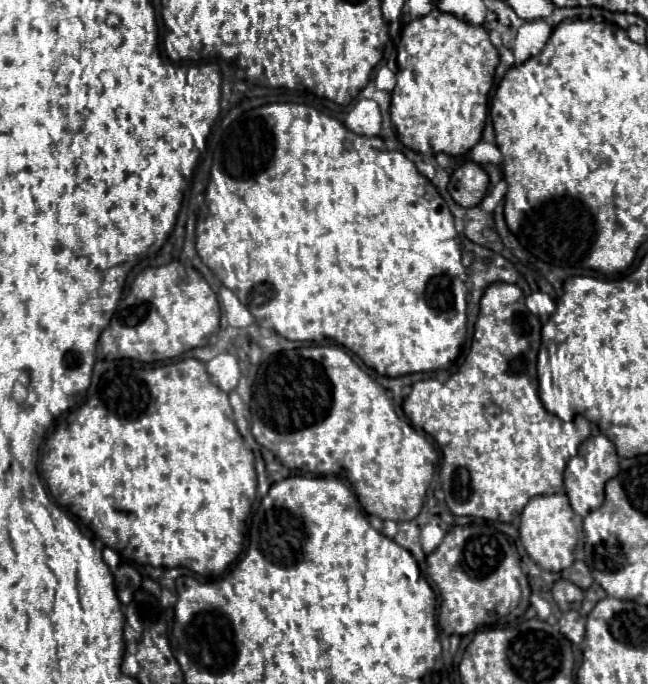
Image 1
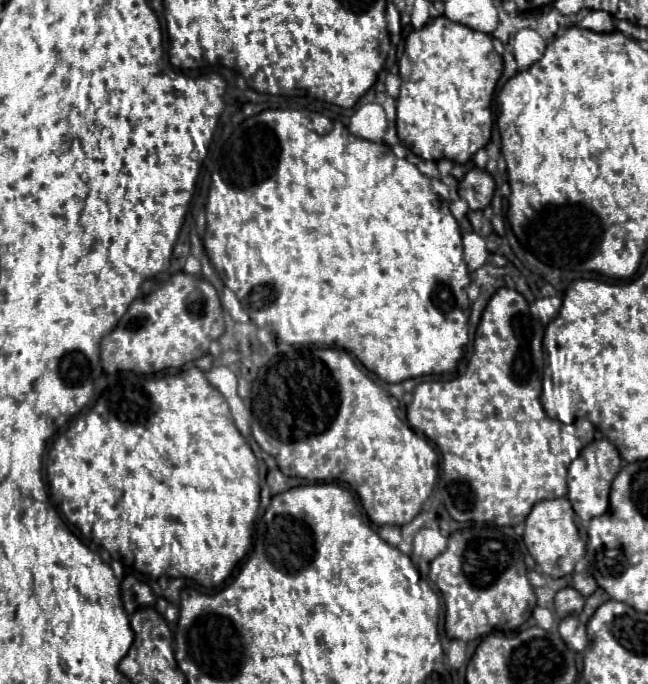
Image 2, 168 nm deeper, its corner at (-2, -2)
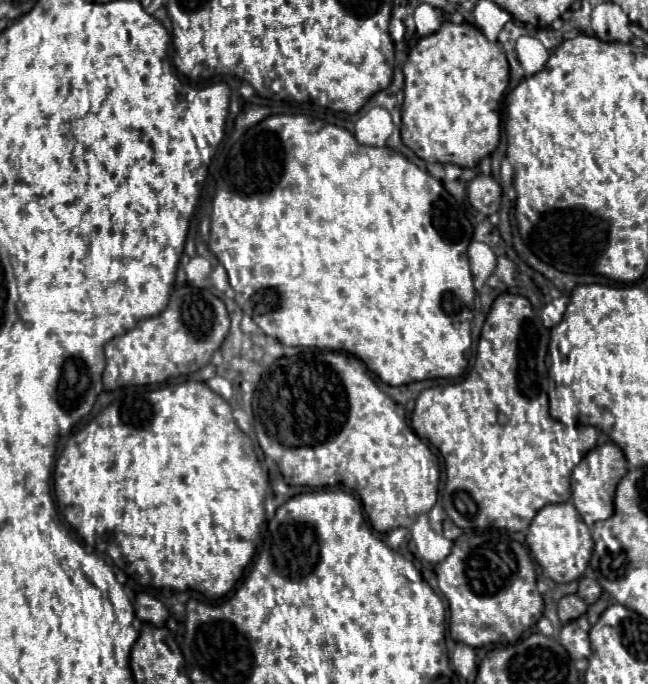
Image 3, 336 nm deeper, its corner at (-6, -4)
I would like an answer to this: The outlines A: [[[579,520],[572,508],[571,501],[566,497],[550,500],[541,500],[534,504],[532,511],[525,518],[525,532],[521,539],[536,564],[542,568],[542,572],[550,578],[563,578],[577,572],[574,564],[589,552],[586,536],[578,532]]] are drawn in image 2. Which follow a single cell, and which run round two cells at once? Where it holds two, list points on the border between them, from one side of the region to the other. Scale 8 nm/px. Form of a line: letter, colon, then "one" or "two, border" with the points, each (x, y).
A: one

